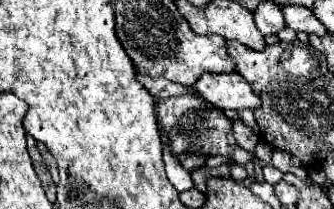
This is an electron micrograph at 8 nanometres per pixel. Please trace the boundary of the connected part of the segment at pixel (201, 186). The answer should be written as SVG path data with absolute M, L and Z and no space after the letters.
M196 169L192 173L192 181L194 181L194 187L198 191L206 191L206 179L208 179L208 175L214 175L214 173L210 173L208 169Z

